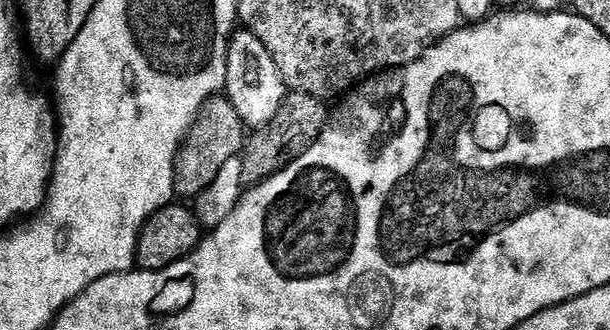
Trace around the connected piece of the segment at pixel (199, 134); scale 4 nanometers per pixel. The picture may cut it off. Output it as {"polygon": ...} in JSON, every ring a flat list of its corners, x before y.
{"polygon":[[228,95,211,96,201,108,189,133,181,145,173,166,173,191,178,197,195,198,213,183,219,170,231,158,241,156,247,143,247,126,239,118,235,106,231,106]]}

